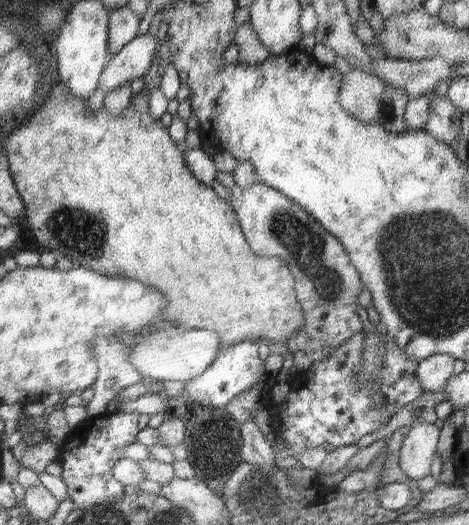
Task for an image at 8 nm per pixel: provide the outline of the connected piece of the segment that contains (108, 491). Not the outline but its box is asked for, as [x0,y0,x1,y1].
[58,413,149,509]

